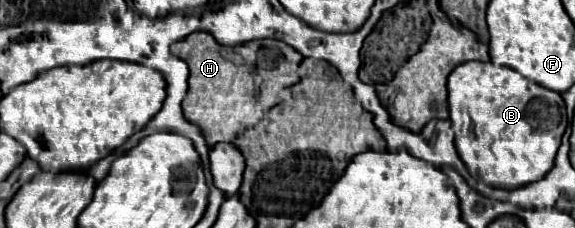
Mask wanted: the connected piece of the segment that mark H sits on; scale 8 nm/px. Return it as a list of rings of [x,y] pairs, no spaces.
[[[191,33],[171,45],[171,53],[189,65],[189,91],[183,99],[183,115],[201,127],[209,147],[219,141],[233,141],[239,131],[253,127],[267,109],[277,105],[283,99],[283,89],[297,81],[297,65],[303,59],[293,47],[277,39],[223,47],[209,33]]]

